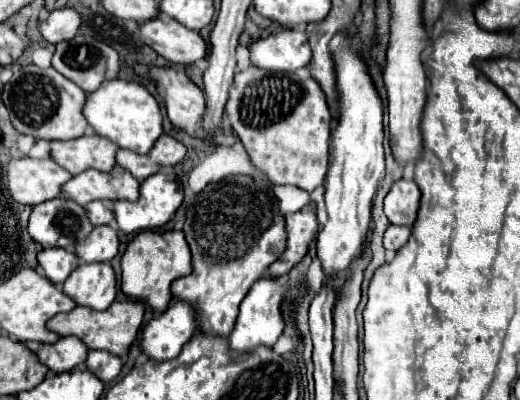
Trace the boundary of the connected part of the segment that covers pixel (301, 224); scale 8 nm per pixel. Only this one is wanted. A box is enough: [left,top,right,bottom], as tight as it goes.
[268,201,318,277]

